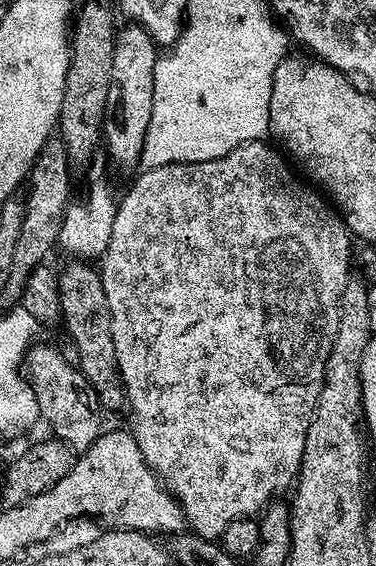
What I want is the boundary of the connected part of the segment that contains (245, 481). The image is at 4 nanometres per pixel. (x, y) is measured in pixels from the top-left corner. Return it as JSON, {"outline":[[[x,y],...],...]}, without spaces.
{"outline":[[[262,140],[247,142],[218,160],[175,162],[137,173],[132,187],[119,199],[110,244],[98,266],[102,288],[106,288],[106,304],[110,304],[120,383],[124,386],[127,409],[132,409],[130,432],[136,437],[148,467],[180,503],[187,525],[200,538],[219,539],[230,520],[259,515],[274,496],[280,496],[295,483],[316,398],[324,386],[324,365],[334,344],[334,332],[338,332],[342,292],[350,277],[348,257],[354,238],[348,225],[307,181],[296,179],[287,162],[268,144]]]}

